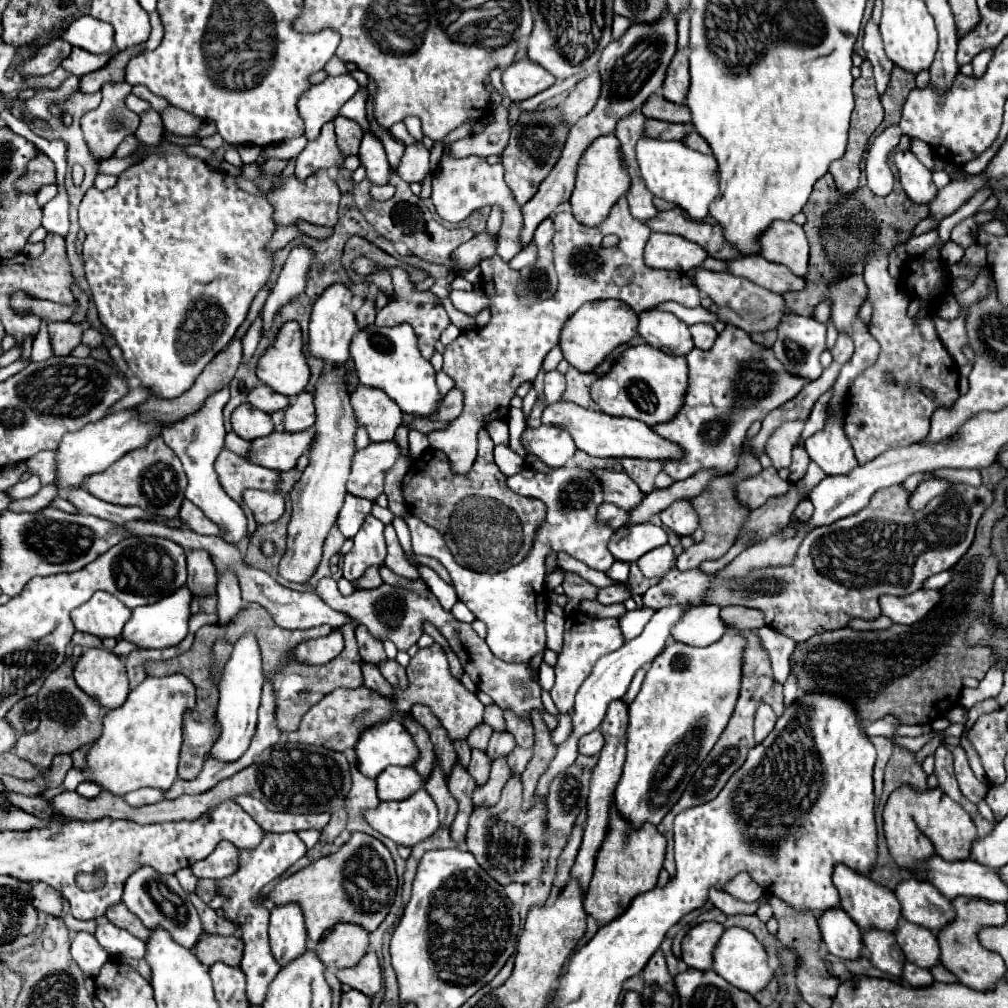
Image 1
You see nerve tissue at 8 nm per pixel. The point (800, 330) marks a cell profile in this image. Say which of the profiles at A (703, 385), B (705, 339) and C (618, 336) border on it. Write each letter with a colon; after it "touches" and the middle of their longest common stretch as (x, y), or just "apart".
A: touches (784, 368)
B: apart
C: apart

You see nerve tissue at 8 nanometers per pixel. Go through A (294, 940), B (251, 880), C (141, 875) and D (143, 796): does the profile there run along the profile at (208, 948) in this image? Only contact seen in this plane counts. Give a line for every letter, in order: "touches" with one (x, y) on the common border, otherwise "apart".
A: apart
B: touches (243, 949)
C: touches (198, 940)
D: apart

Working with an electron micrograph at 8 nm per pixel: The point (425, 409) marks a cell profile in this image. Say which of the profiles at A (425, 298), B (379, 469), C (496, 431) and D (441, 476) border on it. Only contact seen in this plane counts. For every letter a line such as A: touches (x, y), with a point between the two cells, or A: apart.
A: touches (413, 332)
B: apart
C: apart
D: apart

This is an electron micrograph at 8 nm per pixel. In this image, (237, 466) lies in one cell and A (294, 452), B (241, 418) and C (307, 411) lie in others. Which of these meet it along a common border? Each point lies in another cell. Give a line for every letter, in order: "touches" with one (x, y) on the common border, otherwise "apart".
A: touches (262, 465)
B: apart
C: apart

